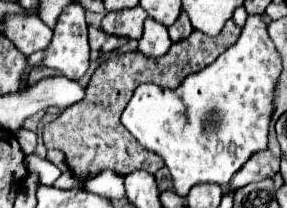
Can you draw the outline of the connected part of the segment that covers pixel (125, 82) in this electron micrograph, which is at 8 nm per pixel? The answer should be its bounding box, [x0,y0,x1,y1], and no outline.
[43,20,241,180]

